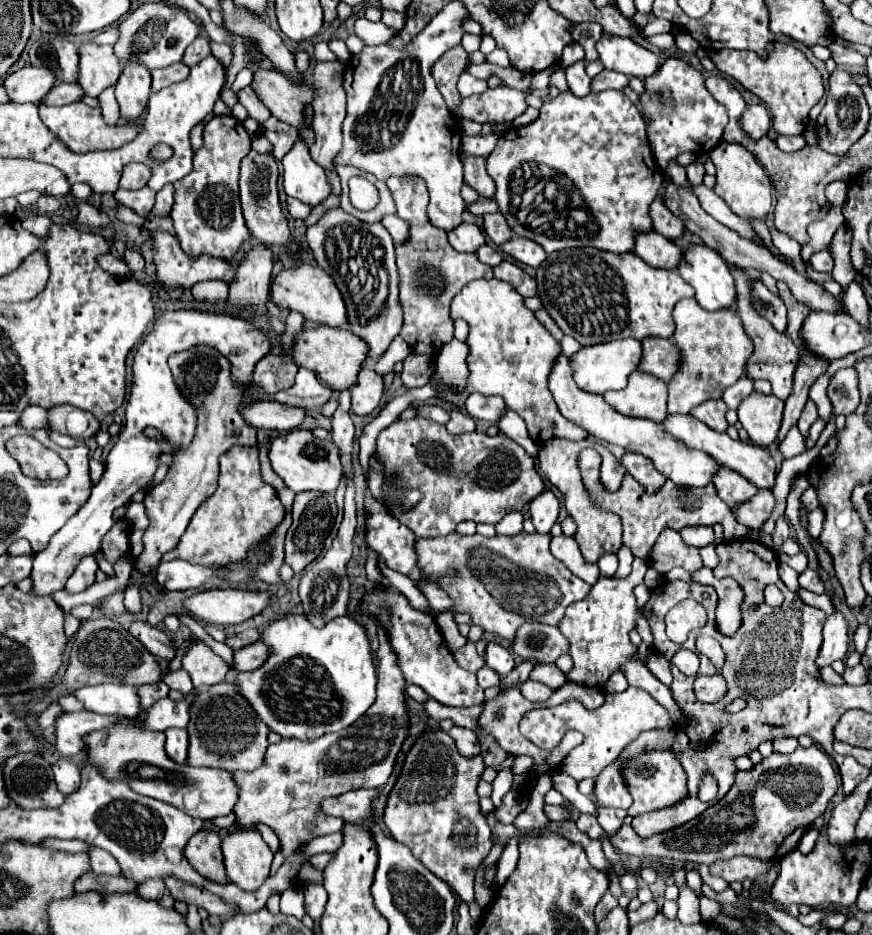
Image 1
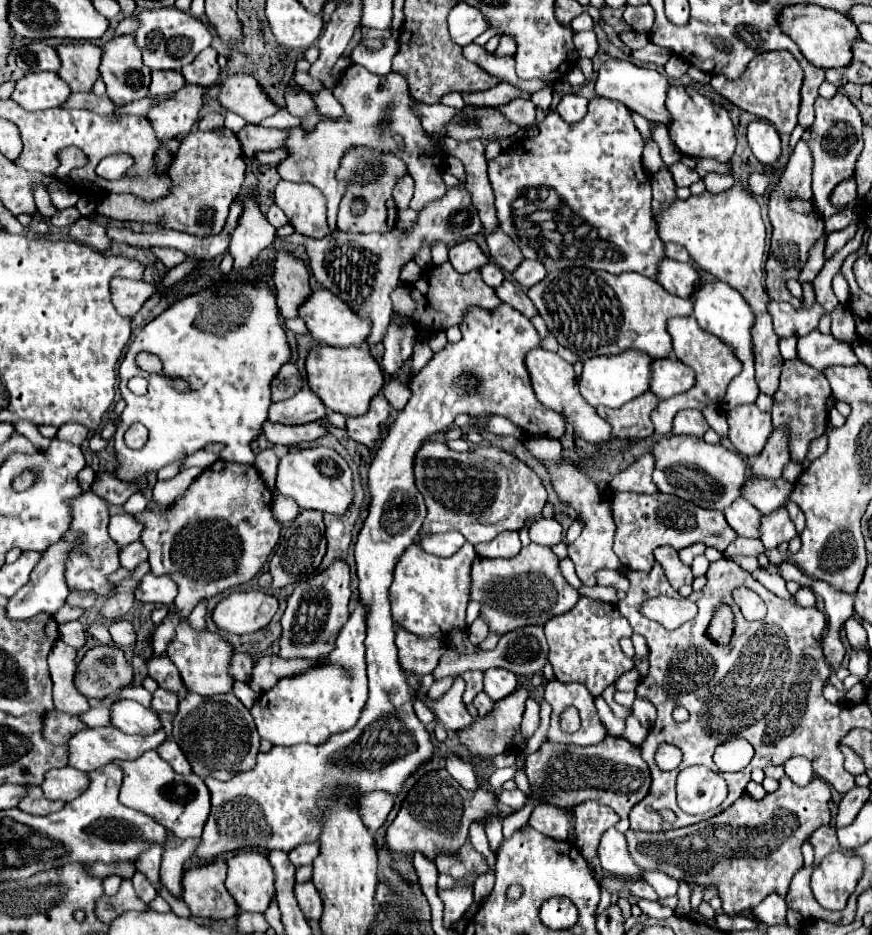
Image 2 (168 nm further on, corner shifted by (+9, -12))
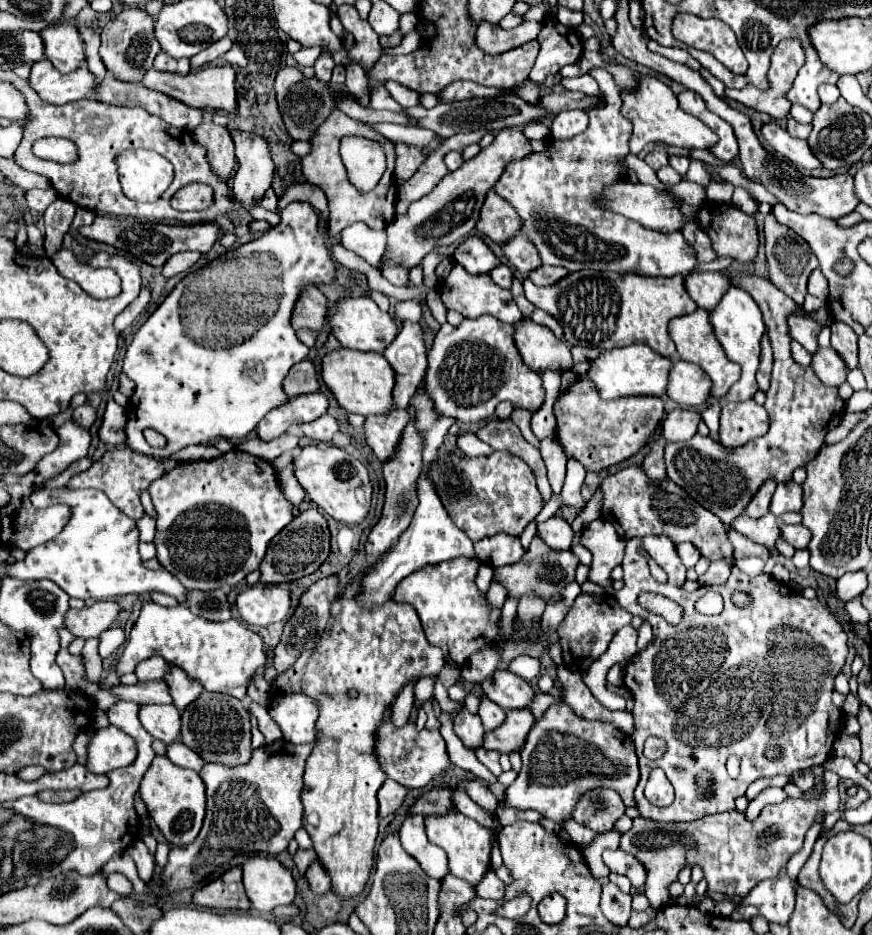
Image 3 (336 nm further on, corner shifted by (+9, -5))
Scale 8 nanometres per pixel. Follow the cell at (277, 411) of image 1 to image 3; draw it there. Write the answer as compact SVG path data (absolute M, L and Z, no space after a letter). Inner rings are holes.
M327 413L323 417L311 421L311 423L303 423L301 425L303 435L307 435L313 441L323 441L323 443L329 443L337 429L339 429L337 421L331 415L327 415Z

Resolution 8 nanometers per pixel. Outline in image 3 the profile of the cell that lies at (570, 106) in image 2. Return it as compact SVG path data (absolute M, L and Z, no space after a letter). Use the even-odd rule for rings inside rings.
M565 109L555 115L551 125L551 137L559 137L559 139L575 137L577 133L583 133L587 125L589 125L589 119L585 109L571 109L571 111Z

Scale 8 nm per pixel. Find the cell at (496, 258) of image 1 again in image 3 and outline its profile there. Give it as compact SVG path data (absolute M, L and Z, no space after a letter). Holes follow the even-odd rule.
M497 265L491 273L491 279L499 285L499 287L505 287L505 289L509 289L509 285L511 285L511 279L513 279L513 271L507 267L507 265Z

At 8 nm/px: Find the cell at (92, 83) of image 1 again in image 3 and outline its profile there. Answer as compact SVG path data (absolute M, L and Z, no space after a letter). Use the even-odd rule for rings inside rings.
M49 25L39 31L47 59L61 73L73 73L85 65L85 41L73 25Z

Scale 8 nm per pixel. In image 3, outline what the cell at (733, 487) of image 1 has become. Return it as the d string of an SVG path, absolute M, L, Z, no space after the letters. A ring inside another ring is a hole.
M743 513L731 521L731 529L735 529L761 545L767 545L771 551L775 551L775 541L779 537L779 525L771 513L767 513L759 519L753 519L747 513Z

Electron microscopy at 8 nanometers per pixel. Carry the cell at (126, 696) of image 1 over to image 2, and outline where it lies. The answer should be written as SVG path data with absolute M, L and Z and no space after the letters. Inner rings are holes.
M119 700L111 704L113 726L127 734L153 734L163 728L159 716L133 700Z

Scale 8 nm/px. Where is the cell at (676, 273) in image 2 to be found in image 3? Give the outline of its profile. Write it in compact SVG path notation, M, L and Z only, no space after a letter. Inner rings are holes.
M691 271L683 279L683 285L685 285L689 297L699 307L711 311L711 305L715 305L715 301L719 301L719 293L723 293L723 289L729 285L729 279L723 273Z

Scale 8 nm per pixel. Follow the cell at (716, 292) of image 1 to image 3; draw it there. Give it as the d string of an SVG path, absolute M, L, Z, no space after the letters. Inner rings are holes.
M731 283L729 289L725 291L725 295L721 297L721 301L717 303L717 307L709 313L709 321L715 329L715 335L717 335L719 343L723 345L727 357L731 361L739 363L741 369L743 369L739 381L727 391L725 399L727 401L749 401L749 399L753 399L753 395L757 393L755 371L757 371L757 365L759 365L759 345L761 345L761 337L765 333L765 323L763 323L761 309L759 309L757 301L745 289Z

